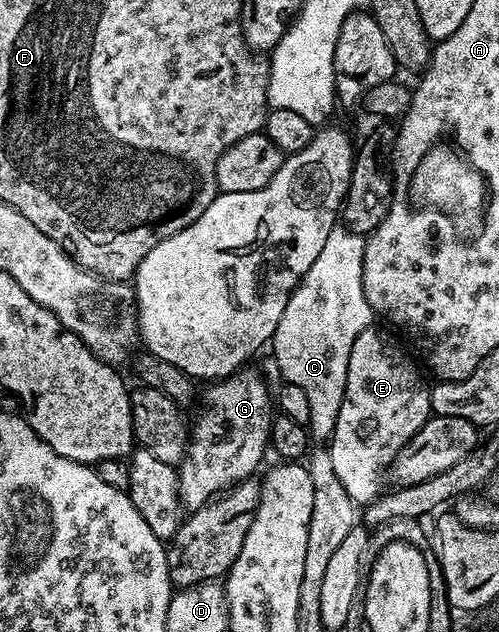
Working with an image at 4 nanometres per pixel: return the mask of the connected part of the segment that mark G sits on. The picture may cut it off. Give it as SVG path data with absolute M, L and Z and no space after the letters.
M243 367L230 377L207 384L201 390L202 410L188 429L186 456L177 466L178 494L182 508L193 511L213 497L231 489L239 481L255 476L262 456L268 453L272 420L272 389L251 367Z

